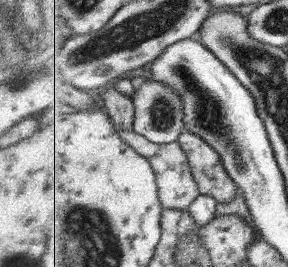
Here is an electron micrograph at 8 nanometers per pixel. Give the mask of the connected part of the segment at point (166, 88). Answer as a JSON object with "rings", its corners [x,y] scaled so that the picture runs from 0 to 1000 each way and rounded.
{"rings":[[[503,300],[462,367],[469,386],[469,457],[462,487],[542,543],[594,539],[649,491],[639,397],[622,348],[566,303]]]}

